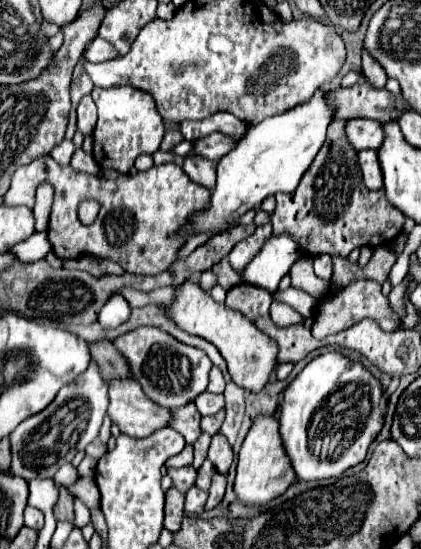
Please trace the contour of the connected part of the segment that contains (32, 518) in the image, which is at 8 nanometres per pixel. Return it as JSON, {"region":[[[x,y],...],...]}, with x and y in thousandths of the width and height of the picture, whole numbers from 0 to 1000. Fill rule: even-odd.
{"region":[[[64,922],[59,925],[59,958],[78,962],[78,965],[97,965],[102,962],[102,936],[88,925]]]}

